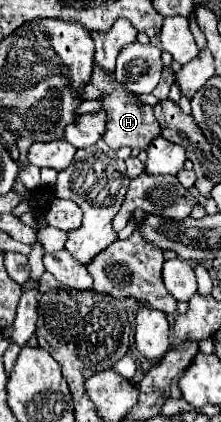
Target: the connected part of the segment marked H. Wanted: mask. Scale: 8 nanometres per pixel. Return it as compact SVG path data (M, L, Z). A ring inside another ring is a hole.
M94 64L92 80L88 80L88 84L84 86L80 100L82 102L84 100L100 100L102 102L102 112L108 116L108 124L106 124L106 132L104 132L102 140L108 146L112 146L114 150L118 150L122 146L144 150L160 134L160 126L152 114L152 106L140 102L140 98L136 94L128 92L124 88L124 84L120 84L112 72L104 72L102 68L96 68L96 64Z

